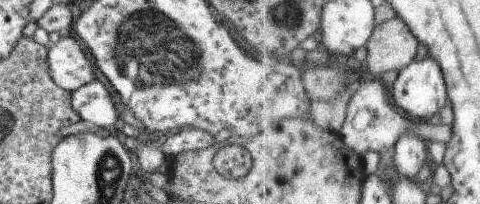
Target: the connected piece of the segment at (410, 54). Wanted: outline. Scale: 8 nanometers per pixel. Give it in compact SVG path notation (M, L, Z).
M396 17L379 24L368 41L364 74L377 77L384 72L400 72L411 65L418 54L419 38L403 18Z

